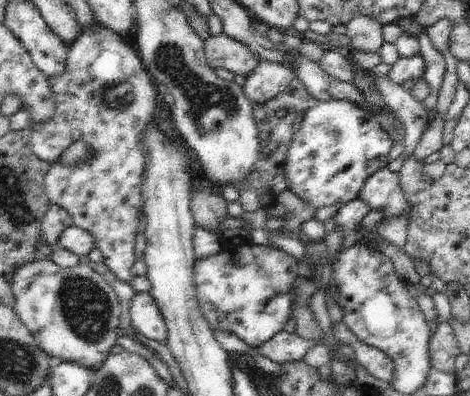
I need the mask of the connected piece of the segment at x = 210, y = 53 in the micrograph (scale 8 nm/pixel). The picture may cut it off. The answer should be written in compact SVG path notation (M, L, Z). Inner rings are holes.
M224 32L218 36L210 36L204 42L204 56L206 64L212 70L224 68L236 76L248 76L260 64L258 54L254 54L252 50L248 50L246 44L230 38Z

